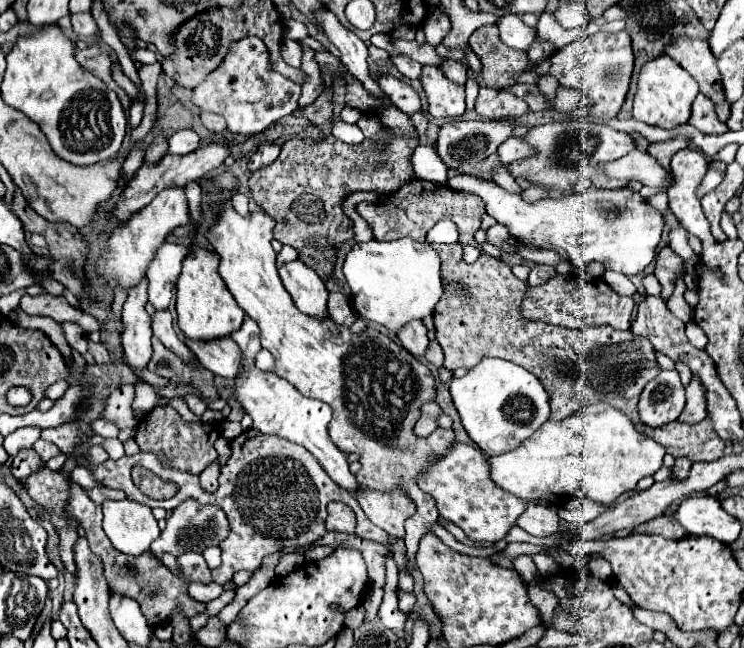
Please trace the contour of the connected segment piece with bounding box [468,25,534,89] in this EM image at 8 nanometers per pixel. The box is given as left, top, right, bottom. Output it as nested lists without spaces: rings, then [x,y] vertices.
[[[484,25],[472,35],[472,49],[482,61],[482,73],[468,71],[472,79],[476,79],[484,87],[502,89],[506,85],[514,85],[514,75],[522,71],[530,71],[534,65],[530,63],[526,51],[510,49],[498,39],[496,25]]]

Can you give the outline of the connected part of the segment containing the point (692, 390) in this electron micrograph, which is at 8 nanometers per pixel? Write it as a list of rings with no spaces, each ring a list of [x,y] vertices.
[[[692,375],[686,387],[686,407],[678,419],[684,423],[700,423],[706,417],[706,391],[698,383],[698,375]]]

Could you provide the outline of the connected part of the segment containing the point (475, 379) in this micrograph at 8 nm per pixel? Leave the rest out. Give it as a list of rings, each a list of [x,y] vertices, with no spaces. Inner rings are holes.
[[[482,359],[464,377],[452,379],[450,393],[466,433],[488,457],[518,447],[550,417],[548,393],[542,383],[524,367],[502,359]]]

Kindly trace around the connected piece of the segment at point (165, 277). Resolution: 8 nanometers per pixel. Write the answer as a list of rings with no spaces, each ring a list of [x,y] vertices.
[[[166,241],[158,255],[154,257],[154,263],[148,267],[148,301],[154,305],[154,309],[166,309],[172,299],[172,289],[180,277],[182,261],[192,253],[190,245]]]

